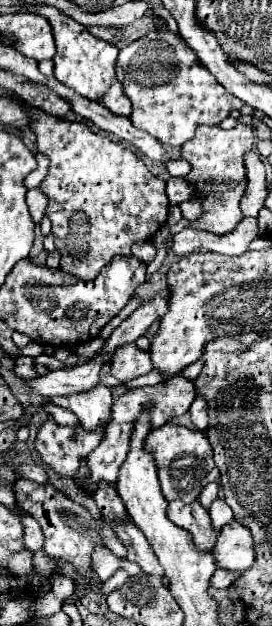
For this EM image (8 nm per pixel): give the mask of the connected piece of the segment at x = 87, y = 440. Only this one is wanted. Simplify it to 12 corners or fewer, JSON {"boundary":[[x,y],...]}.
{"boundary":[[49,415],[35,451],[61,479],[75,479],[81,459],[101,443],[97,431],[57,425]]}

